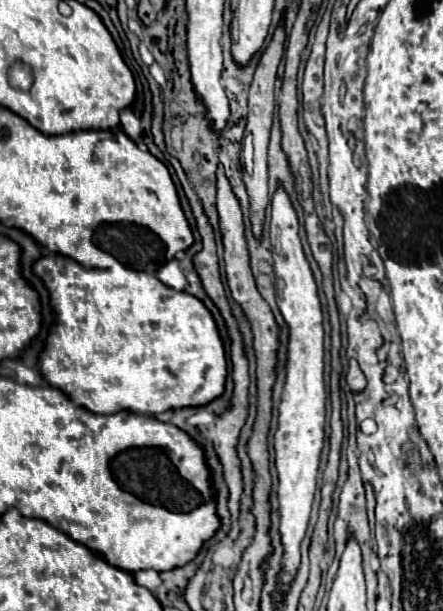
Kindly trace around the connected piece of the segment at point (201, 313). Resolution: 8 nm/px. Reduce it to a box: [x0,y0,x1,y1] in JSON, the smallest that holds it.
[32,254,224,416]

